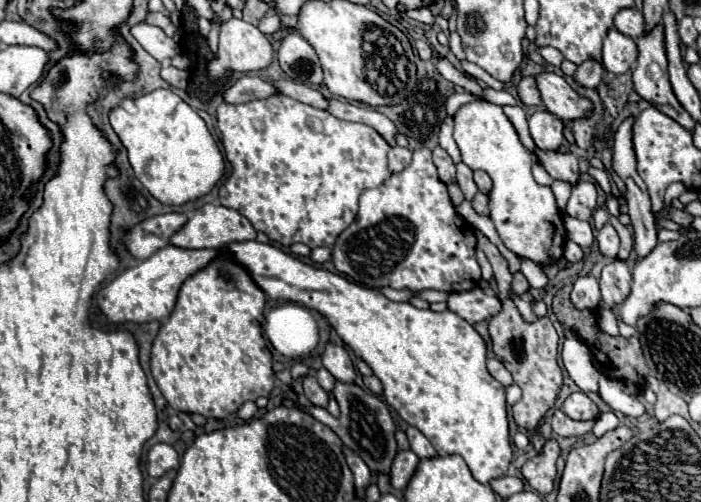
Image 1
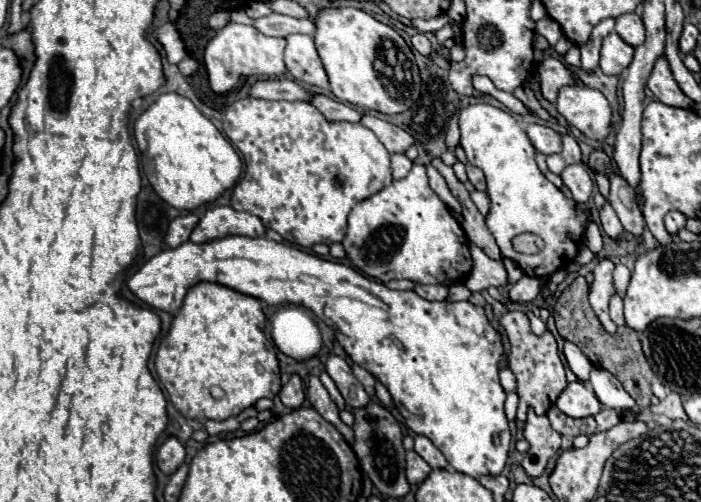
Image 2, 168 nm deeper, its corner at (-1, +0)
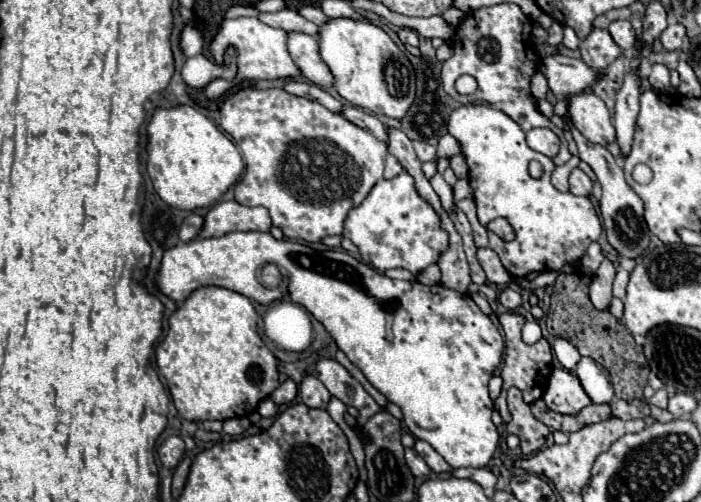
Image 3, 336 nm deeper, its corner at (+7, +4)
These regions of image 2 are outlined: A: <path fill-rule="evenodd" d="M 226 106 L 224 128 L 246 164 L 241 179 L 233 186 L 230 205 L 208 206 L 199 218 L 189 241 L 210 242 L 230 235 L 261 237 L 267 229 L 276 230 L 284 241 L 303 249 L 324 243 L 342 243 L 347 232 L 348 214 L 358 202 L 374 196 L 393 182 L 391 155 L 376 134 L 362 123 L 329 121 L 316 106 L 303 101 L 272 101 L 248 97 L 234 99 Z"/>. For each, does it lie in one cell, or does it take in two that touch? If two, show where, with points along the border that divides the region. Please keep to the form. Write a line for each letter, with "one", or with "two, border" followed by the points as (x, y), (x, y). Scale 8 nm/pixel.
A: two, border (229, 206), (231, 205), (235, 209), (253, 213), (266, 229)

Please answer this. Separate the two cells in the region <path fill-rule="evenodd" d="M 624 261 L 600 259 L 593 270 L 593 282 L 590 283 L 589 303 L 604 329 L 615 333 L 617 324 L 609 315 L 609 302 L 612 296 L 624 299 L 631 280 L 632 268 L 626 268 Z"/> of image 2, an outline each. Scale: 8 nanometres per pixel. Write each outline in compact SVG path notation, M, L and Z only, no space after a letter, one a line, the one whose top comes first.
M600 259L593 270L593 282L590 283L589 290L590 306L592 306L604 329L609 333L615 333L617 330L617 324L609 315L609 302L612 296L617 295L613 285L615 263L616 260L613 259Z
M616 261L615 267L613 270L613 285L616 289L616 293L622 299L624 299L626 295L626 291L628 289L628 285L631 280L631 271L632 268L626 268L624 266L624 261Z

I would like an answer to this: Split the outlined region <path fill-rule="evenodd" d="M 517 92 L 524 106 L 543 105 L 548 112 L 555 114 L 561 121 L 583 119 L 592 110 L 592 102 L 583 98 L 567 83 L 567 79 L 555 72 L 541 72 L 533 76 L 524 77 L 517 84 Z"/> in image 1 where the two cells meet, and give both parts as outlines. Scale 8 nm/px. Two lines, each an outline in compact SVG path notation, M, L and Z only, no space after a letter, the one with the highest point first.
M555 72L534 75L542 105L561 121L583 119L592 110L592 102L583 98L567 83L567 79Z
M533 76L524 77L517 84L517 92L524 106L542 105L542 100L537 91L537 85Z

